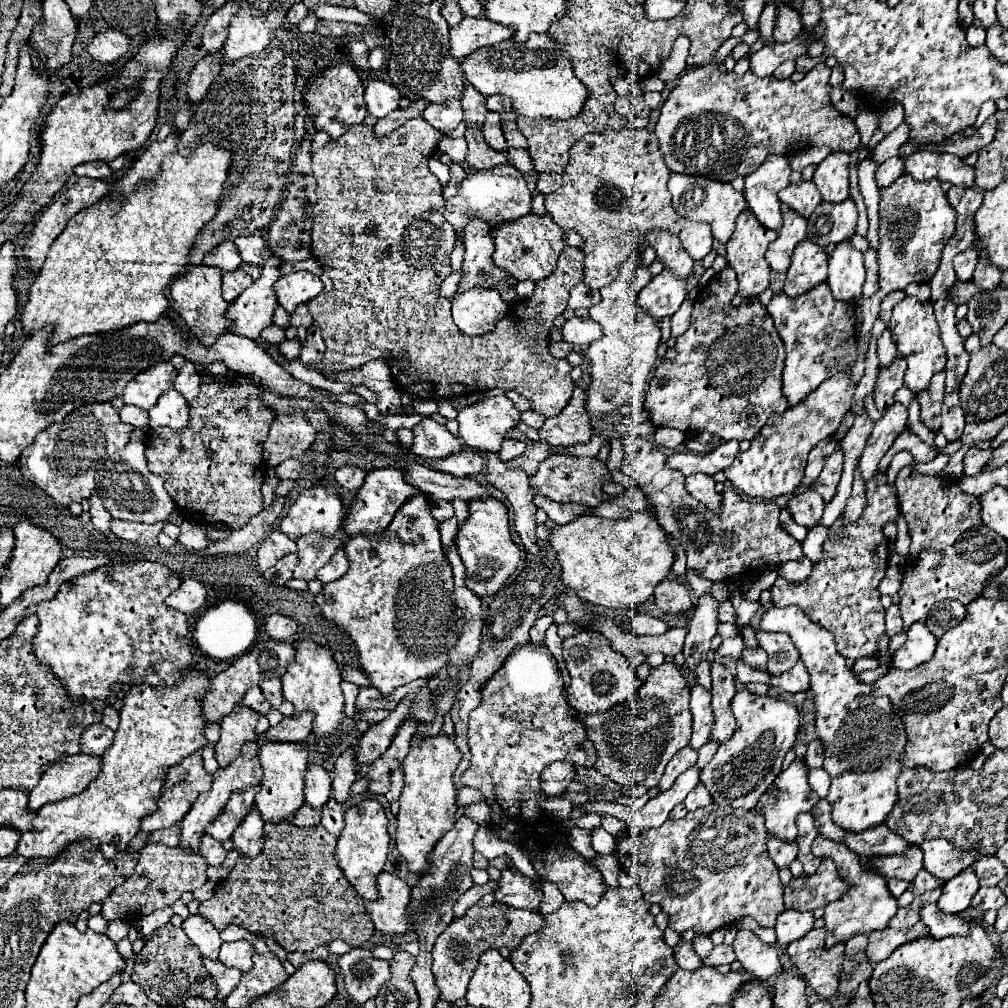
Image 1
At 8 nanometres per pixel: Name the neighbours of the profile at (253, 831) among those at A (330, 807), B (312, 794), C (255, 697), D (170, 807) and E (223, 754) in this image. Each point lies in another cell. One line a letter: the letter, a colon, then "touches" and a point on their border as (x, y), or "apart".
A: apart
B: apart
C: apart
D: apart
E: apart

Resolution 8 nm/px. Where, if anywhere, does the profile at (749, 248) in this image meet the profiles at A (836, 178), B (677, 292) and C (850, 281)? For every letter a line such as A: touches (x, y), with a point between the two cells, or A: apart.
A: apart
B: apart
C: apart

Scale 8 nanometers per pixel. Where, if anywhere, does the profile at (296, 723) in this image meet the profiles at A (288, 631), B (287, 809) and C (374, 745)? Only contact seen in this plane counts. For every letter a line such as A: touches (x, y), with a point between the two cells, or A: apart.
A: apart
B: touches (282, 741)
C: apart

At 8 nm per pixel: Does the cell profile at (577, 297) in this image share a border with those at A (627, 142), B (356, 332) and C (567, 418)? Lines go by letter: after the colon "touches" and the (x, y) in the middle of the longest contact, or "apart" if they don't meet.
A: touches (589, 285)
B: touches (569, 292)
C: apart

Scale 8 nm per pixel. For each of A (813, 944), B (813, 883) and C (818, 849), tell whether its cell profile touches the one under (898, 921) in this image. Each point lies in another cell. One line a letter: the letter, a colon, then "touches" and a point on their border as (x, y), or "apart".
A: apart
B: apart
C: touches (892, 917)

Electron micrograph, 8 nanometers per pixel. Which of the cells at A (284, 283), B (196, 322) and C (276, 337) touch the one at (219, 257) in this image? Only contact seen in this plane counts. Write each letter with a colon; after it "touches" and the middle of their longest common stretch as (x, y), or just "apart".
A: apart
B: touches (212, 266)
C: apart

